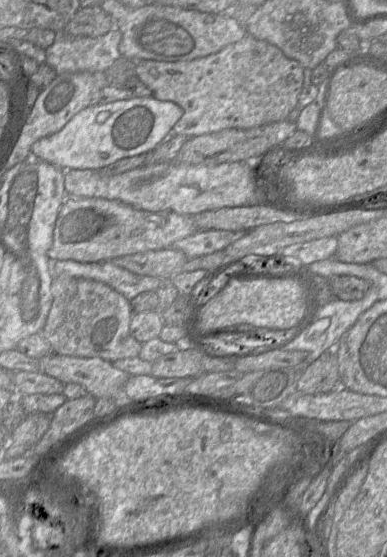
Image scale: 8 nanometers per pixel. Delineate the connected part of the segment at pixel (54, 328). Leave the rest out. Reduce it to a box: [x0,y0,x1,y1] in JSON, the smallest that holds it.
[41,275,142,362]

